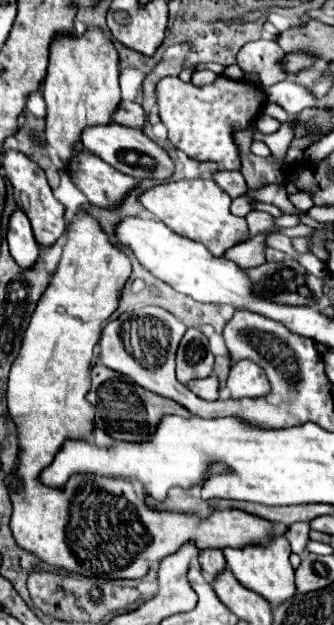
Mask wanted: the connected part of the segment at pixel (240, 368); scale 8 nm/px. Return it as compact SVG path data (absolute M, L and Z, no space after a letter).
M240 359L232 365L228 375L228 389L234 399L240 397L262 397L270 391L266 373L260 365L250 359Z

